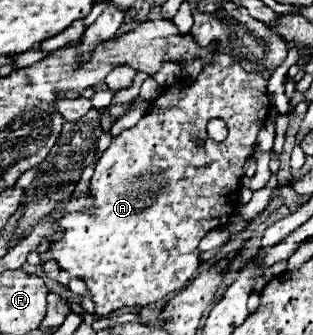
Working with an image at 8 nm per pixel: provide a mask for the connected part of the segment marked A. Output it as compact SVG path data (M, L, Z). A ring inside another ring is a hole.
M215 53L213 59L209 63L203 65L203 71L197 75L197 79L193 79L191 83L183 83L183 81L177 81L169 87L163 89L163 93L151 103L151 109L139 119L139 123L131 129L125 129L121 131L117 137L113 137L109 149L101 155L97 167L95 167L95 173L91 177L91 195L95 199L95 211L93 215L87 215L87 213L73 213L73 215L65 215L65 219L61 219L61 229L63 229L63 239L55 241L51 247L49 247L49 253L43 253L41 255L41 261L47 261L47 259L55 259L59 263L61 269L67 269L73 277L81 277L91 295L93 295L93 303L95 303L95 311L97 315L107 315L115 309L121 309L121 307L135 307L135 305L147 305L147 303L153 303L173 291L179 291L185 287L185 283L189 279L195 277L197 273L197 267L199 267L199 251L197 251L197 245L199 241L211 231L211 229L217 229L217 227L223 227L227 223L227 219L235 213L237 209L237 191L239 191L239 181L243 177L243 163L247 161L247 157L251 157L253 153L253 147L255 147L255 141L257 141L257 133L259 129L263 127L265 123L265 117L269 113L269 95L267 95L267 79L271 77L271 69L265 69L261 73L245 73L245 71L239 71L239 65L233 61L233 57L229 55L223 55L223 53ZM213 117L221 117L225 123L227 123L227 129L229 129L229 135L223 143L217 143L213 139L209 139L207 131L205 131L205 125L209 119Z

